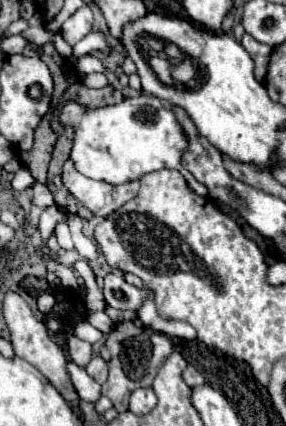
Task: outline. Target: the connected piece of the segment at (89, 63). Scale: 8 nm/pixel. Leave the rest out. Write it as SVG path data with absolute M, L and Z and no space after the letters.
M84 56L84 58L76 60L76 64L74 64L74 66L76 66L76 68L80 68L80 72L82 72L82 74L90 74L90 72L104 72L102 62L100 62L98 58L94 58L94 56Z

